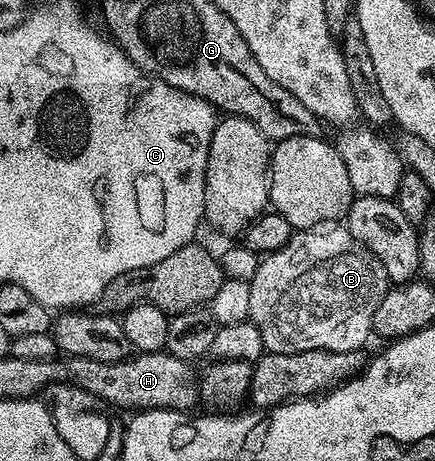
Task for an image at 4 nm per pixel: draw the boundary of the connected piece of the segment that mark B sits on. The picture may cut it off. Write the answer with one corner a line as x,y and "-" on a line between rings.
341,222
321,223
315,227
303,227
295,230
294,236
284,245
284,249
274,251
265,256
259,262
256,273
250,281
252,289
252,309
250,310
249,322
260,329
260,337
264,337
264,345
267,351
272,353
304,353
305,351
360,351
367,345
366,342
372,339
374,329
374,318
376,317
376,308
380,301
384,301
386,292
390,290
392,284
384,265
374,254
366,247
365,243
356,241
352,233

